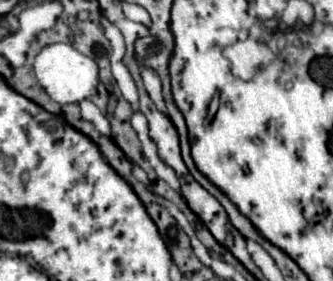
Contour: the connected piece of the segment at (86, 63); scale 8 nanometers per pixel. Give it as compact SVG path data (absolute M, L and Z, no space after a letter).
M54 43L40 51L40 55L34 61L34 71L44 87L44 91L56 101L56 103L80 103L92 95L96 95L98 87L98 65L90 57L84 57L78 53L70 43Z

